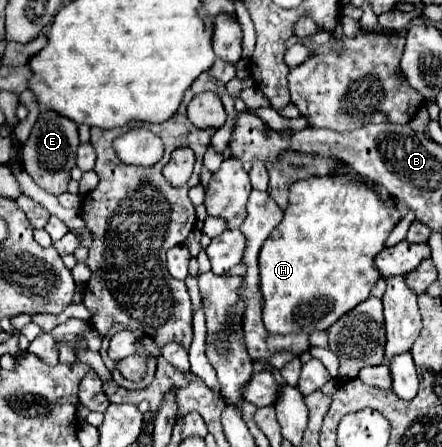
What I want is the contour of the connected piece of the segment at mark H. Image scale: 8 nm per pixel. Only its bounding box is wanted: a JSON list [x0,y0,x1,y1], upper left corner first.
[259,174,401,334]

